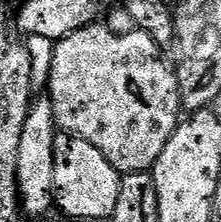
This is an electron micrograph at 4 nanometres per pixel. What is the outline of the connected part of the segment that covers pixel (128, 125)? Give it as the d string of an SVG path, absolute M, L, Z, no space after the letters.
M97 22L55 41L46 89L54 108L57 129L102 150L102 154L106 154L106 162L121 174L151 170L182 119L180 87L169 61L168 64L164 61L165 53L150 34L131 31L111 32L104 22Z

